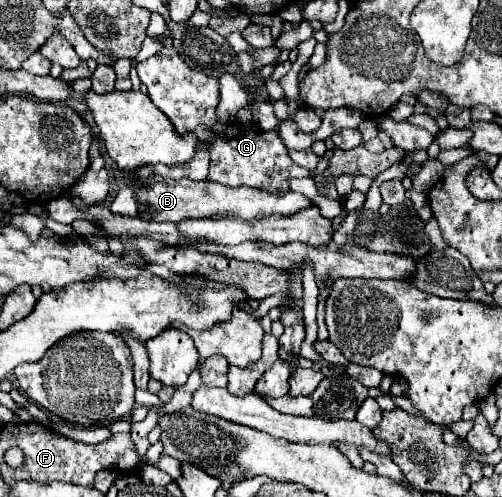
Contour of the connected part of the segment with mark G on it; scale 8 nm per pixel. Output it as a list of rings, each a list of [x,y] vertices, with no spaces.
[[[161,48],[151,58],[139,62],[137,72],[141,82],[145,82],[149,88],[149,98],[173,122],[177,134],[195,132],[197,150],[209,144],[211,162],[205,180],[225,186],[251,186],[271,194],[285,194],[291,178],[311,176],[309,170],[291,162],[277,130],[261,130],[257,124],[243,126],[239,122],[221,124],[215,114],[221,100],[219,78],[193,70],[173,48]]]

